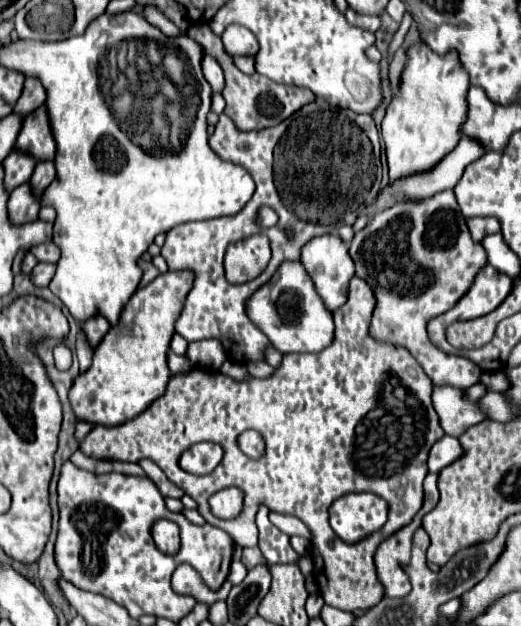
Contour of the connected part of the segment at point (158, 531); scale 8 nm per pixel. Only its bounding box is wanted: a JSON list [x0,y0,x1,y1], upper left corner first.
[151,520,178,552]

